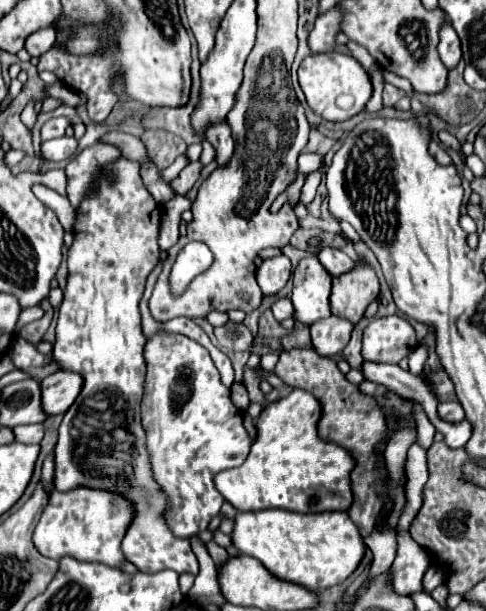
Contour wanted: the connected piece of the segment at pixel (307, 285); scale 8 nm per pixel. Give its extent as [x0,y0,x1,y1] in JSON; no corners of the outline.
[293,257,331,325]

